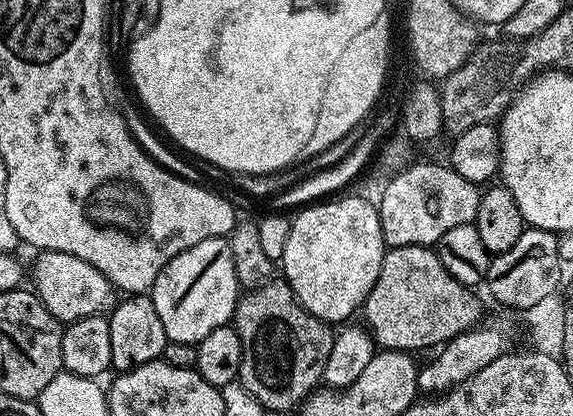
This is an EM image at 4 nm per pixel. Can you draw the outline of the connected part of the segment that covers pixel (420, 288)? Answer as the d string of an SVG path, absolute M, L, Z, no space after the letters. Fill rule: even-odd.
M393 246L385 249L378 280L374 280L374 288L364 301L363 321L372 337L385 350L417 352L416 350L424 350L427 346L436 348L454 336L465 334L467 330L481 325L480 317L484 314L484 306L476 293L473 287L454 280L454 276L442 268L442 260L438 260L435 249L426 246Z

